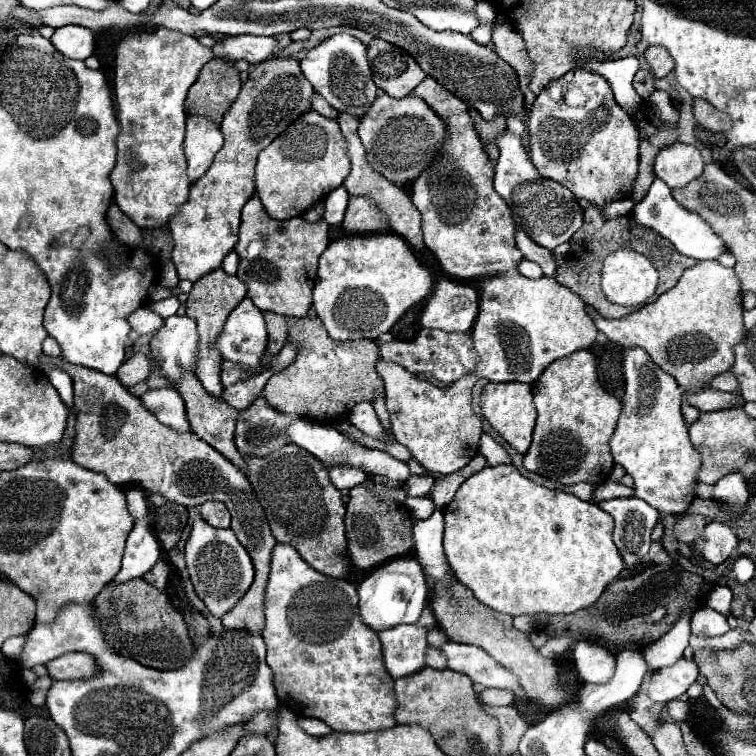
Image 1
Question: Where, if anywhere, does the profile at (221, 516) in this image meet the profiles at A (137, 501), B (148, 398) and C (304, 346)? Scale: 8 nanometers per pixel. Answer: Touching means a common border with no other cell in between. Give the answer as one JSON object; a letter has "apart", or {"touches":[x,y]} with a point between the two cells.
{"A":"apart","B":"apart","C":"apart"}

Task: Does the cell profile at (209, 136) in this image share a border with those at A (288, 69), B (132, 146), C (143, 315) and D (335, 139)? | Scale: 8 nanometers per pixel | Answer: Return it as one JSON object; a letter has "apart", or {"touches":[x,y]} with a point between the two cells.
{"A":{"touches":[214,155]},"B":{"touches":[184,152]},"C":"apart","D":"apart"}

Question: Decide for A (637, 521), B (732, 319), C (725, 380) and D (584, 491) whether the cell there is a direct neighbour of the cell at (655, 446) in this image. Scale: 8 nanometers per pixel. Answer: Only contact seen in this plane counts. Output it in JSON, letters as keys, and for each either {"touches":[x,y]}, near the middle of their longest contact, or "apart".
{"A":{"touches":[648,504]},"B":{"touches":[658,366]},"C":"apart","D":"apart"}

